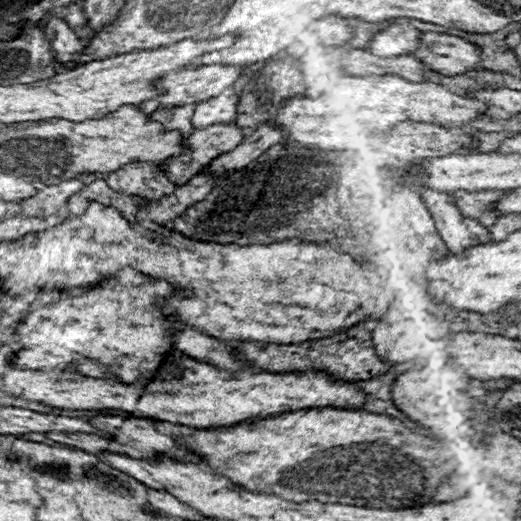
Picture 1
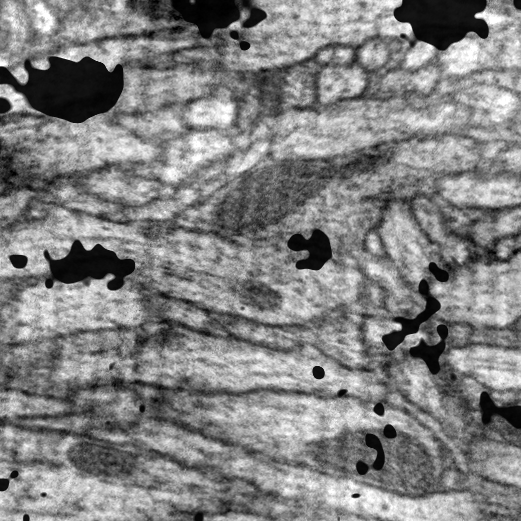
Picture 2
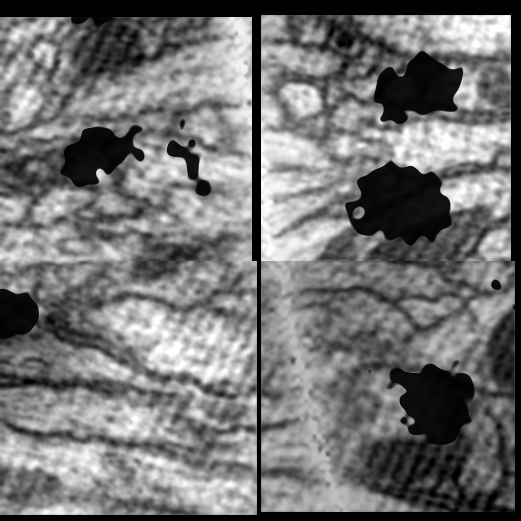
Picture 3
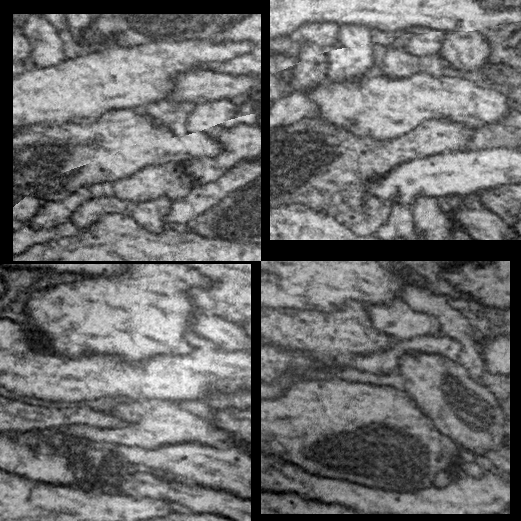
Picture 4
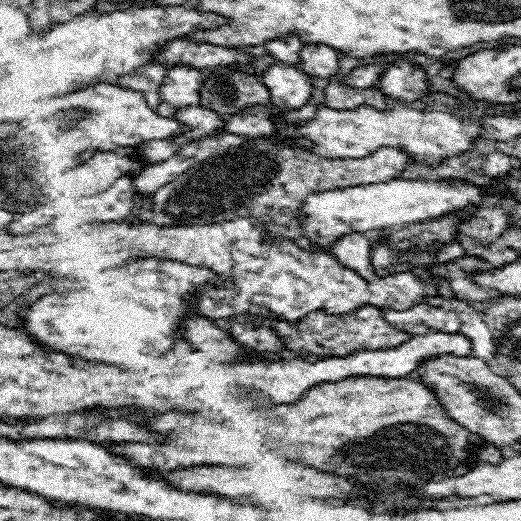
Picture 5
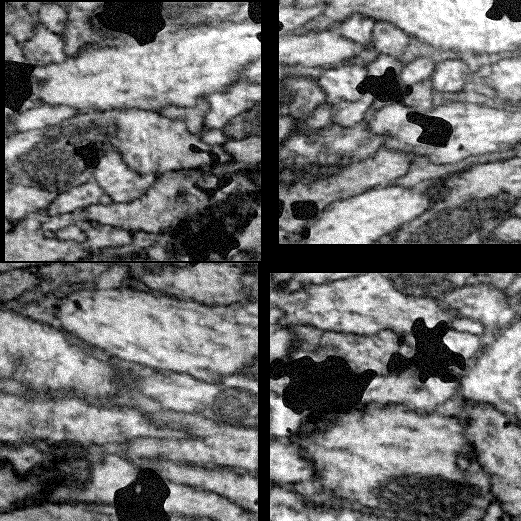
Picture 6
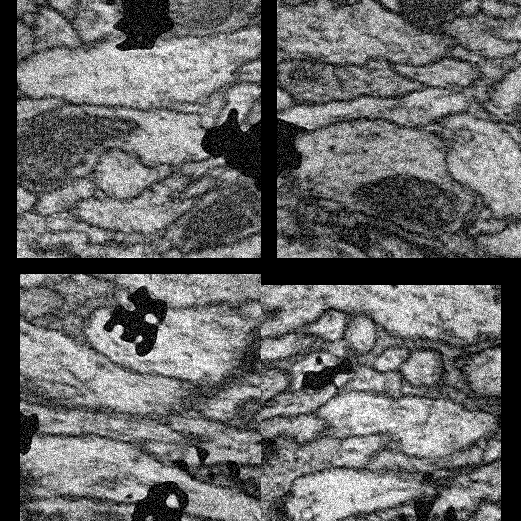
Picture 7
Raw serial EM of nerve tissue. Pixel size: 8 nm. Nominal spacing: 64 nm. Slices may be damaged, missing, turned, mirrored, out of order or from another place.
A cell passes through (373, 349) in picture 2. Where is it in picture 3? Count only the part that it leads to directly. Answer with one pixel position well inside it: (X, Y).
(427, 312)

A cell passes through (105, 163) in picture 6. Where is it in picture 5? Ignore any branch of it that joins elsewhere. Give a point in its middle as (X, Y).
(98, 174)

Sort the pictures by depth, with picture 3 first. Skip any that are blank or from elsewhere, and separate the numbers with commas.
3, 6, 7, 5, 4, 1, 2

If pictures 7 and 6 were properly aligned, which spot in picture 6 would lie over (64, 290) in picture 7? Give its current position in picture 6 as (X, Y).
(35, 269)

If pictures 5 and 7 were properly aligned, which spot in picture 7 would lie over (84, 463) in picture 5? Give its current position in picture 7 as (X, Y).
(87, 456)

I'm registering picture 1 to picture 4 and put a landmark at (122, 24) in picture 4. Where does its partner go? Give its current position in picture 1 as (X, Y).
(143, 26)

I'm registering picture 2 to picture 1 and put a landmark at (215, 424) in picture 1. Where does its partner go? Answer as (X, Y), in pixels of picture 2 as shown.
(221, 391)

